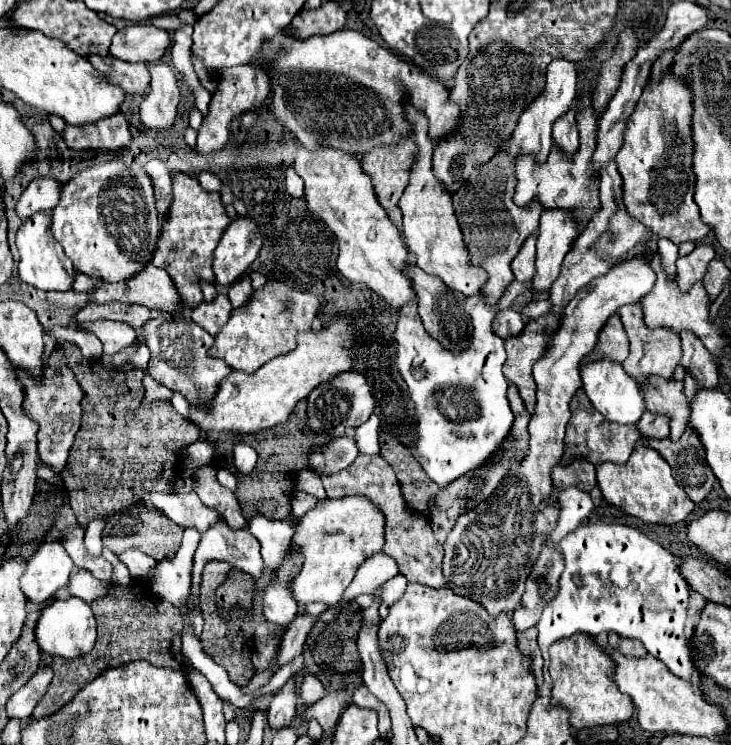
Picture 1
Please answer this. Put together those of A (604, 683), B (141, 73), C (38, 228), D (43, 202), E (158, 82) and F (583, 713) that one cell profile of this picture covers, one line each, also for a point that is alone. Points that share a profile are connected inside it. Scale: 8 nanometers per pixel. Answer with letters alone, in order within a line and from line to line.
A F
B
C
D
E

